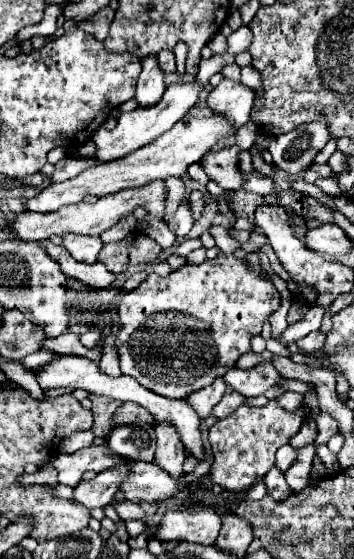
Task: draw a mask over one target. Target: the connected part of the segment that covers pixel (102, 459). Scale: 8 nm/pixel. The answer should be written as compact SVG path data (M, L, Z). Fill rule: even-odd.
M102 444L102 446L82 448L74 454L68 454L68 456L58 454L52 460L52 466L58 472L58 482L74 488L82 480L84 472L88 472L88 470L102 472L102 470L108 470L108 468L116 466L120 460L122 460L122 456L112 454L108 444Z

